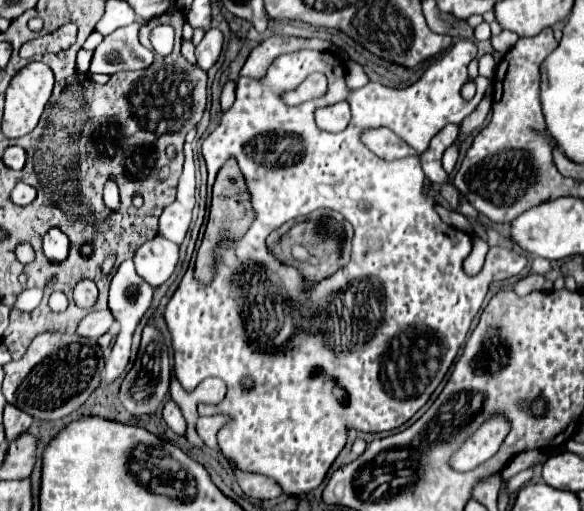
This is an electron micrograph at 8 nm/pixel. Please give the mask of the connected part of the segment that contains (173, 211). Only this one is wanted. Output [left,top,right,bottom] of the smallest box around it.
[159,144,195,244]

